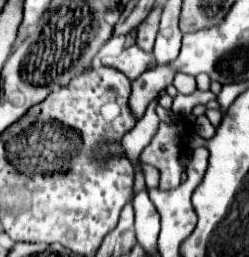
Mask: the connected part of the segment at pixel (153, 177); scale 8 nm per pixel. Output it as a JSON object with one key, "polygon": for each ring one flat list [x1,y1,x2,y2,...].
{"polygon":[[137,165,137,167,145,175,145,185,147,187,157,187,157,183,159,183,159,171,155,167,151,167,151,165]]}

